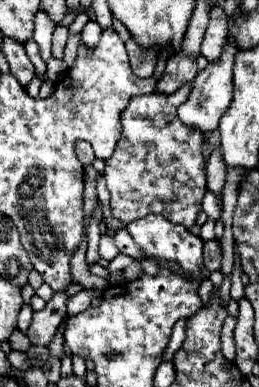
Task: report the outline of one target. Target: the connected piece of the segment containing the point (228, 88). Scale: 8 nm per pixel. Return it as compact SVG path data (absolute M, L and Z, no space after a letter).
M226 44L222 52L222 60L216 64L208 64L202 72L196 74L194 78L194 88L190 98L178 108L178 118L184 126L192 130L200 130L204 138L210 138L210 134L218 128L218 122L222 114L226 114L226 108L230 106L232 100L232 66L234 66L234 54L236 48L234 44Z

